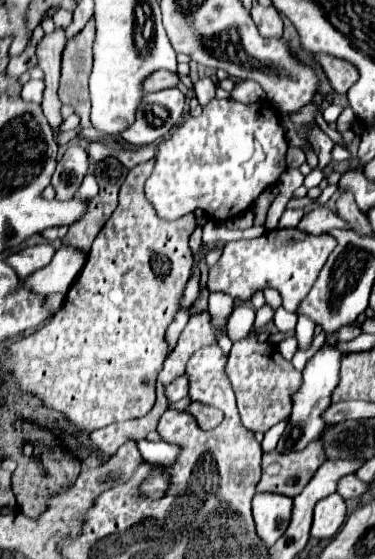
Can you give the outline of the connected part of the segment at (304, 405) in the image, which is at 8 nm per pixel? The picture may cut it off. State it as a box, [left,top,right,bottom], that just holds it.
[276,346,340,454]

